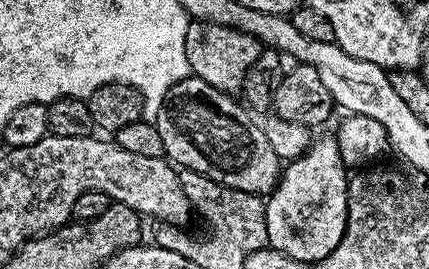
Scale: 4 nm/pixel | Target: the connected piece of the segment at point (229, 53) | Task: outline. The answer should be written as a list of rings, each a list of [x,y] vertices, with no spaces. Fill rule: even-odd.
[[[192,20],[186,30],[186,58],[191,75],[202,78],[202,82],[210,82],[210,86],[223,92],[236,94],[239,88],[241,91],[245,87],[261,51],[258,37],[218,22]]]

